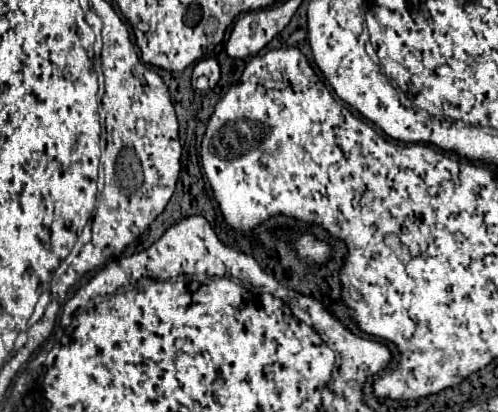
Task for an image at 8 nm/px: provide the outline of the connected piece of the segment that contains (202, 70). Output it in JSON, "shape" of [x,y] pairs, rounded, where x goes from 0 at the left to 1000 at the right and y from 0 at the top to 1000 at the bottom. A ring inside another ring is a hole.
{"shape":[[[410,141],[410,146],[402,146],[402,150],[390,160],[390,170],[386,170],[386,214],[390,214],[390,204],[394,204],[394,194],[398,194],[402,184],[414,184],[414,189],[422,194],[422,214],[430,214],[434,199],[438,199],[438,189],[442,189],[442,160],[438,160],[438,150],[434,150],[430,141]]]}

